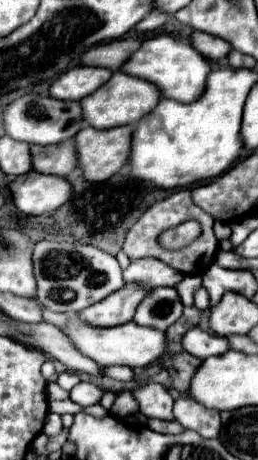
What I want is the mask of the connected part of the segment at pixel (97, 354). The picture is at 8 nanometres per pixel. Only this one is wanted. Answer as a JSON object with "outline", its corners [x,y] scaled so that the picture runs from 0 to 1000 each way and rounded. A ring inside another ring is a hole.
{"outline":[[[287,680],[271,685],[264,711],[248,715],[248,724],[279,737],[279,746],[349,780],[364,780],[372,789],[388,789],[395,798],[426,798],[426,793],[488,793],[488,798],[574,798],[597,785],[612,785],[643,763],[651,763],[651,728],[643,720],[620,720],[605,711],[543,711],[519,698],[481,702],[465,711],[419,711],[419,715],[388,715],[388,711],[349,711],[333,702],[318,702]]]}

